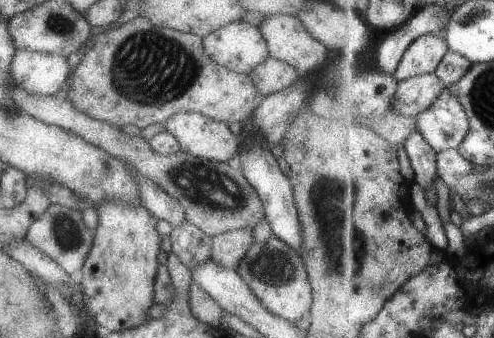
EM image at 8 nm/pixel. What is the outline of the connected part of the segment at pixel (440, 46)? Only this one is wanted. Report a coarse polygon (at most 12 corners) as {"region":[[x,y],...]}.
{"region":[[425,34],[411,44],[392,76],[400,82],[436,72],[450,51]]}

